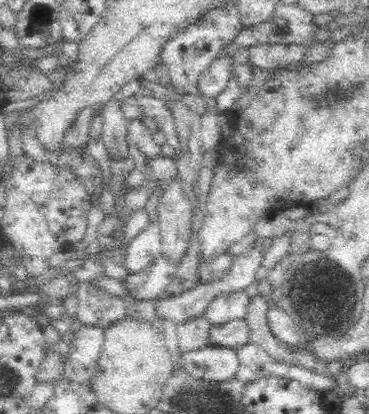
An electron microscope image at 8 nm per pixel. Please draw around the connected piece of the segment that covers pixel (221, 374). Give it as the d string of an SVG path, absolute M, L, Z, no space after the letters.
M205 347L181 353L180 368L195 382L224 382L230 380L238 366L235 351L230 348Z

